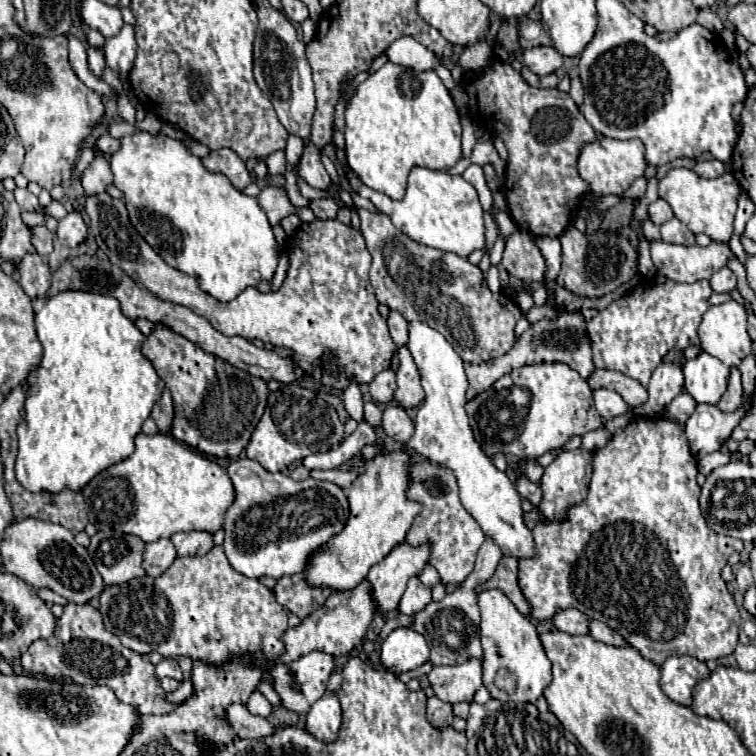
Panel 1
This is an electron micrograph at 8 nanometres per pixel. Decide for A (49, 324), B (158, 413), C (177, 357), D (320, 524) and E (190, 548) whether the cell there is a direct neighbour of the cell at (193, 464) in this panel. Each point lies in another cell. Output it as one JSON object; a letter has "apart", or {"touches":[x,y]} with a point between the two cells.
{"A":{"touches":[116,462]},"B":{"touches":[164,434]},"C":{"touches":[191,447]},"D":{"touches":[233,497]},"E":{"touches":[191,530]}}

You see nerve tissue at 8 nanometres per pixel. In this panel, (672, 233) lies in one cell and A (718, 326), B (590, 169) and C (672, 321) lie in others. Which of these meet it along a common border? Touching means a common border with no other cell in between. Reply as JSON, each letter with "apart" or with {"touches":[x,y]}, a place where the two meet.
{"A":"apart","B":"apart","C":"apart"}

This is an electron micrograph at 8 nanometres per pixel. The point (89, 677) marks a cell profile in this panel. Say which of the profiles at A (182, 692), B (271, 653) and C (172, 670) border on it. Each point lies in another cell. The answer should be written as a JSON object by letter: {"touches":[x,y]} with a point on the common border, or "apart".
{"A":{"touches":[168,700]},"B":{"touches":[115,634]},"C":{"touches":[154,674]}}

